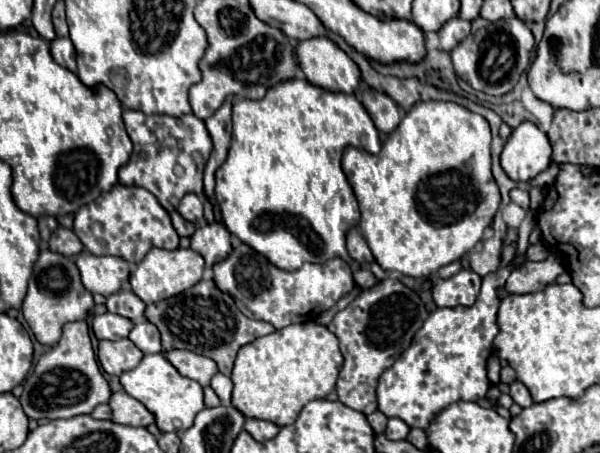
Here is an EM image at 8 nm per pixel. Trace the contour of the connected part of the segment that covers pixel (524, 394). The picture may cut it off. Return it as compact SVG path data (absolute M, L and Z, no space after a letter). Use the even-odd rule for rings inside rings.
M514 381L510 383L510 397L514 399L514 403L518 403L520 407L530 407L534 401L530 397L528 387L522 381Z

